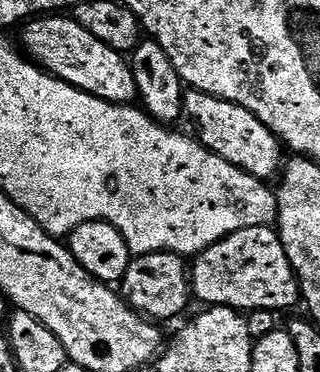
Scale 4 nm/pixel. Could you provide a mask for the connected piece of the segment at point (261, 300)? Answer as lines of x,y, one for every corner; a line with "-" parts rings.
261,227
232,232
225,240
216,241
193,257
189,287
194,300
203,300
206,306
227,306
235,310
293,306
294,299
297,301
300,296
300,284
288,262
282,237
273,227

